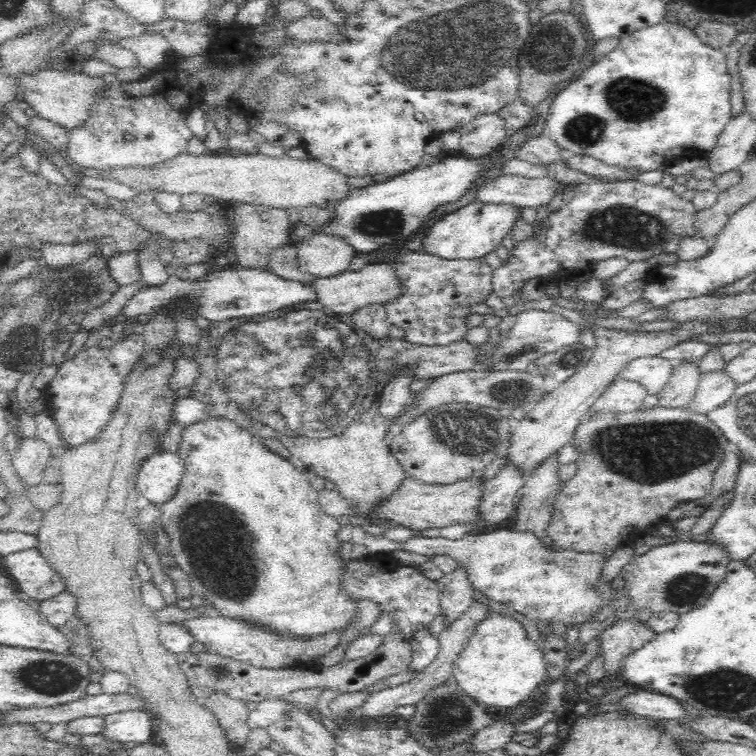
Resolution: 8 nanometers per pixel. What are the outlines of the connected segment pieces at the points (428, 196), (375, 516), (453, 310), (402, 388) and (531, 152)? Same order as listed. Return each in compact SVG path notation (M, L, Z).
M498 146L496 150L476 160L446 153L437 163L420 166L380 184L352 189L344 199L340 199L330 208L334 211L330 224L311 228L300 221L291 229L291 240L297 242L309 239L314 233L320 233L328 237L342 238L355 252L368 253L398 238L406 238L416 232L438 207L454 203L468 192L479 176L485 174L496 162L501 148Z
M405 476L392 494L374 502L374 506L370 506L370 510L368 510L368 514L364 515L371 522L390 521L395 526L402 526L414 532L445 528L452 524L472 523L474 526L478 522L476 506L482 498L483 483L480 478L468 478L454 484L429 485L422 482L421 479Z
M409 252L399 254L389 263L398 277L399 294L384 302L386 320L404 330L404 339L411 344L446 346L463 340L466 335L469 307L480 304L492 294L493 269L485 257L447 261L432 254Z
M402 373L382 389L382 394L379 395L378 412L384 421L394 419L411 402L414 396L410 389L412 382L412 377Z
M546 134L536 136L522 142L517 148L516 158L526 160L530 164L552 164L565 160L567 155L554 141L551 141Z

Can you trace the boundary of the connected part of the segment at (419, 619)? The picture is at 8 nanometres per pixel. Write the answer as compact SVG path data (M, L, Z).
M350 560L347 562L346 576L342 580L342 584L346 589L346 595L350 595L350 599L354 599L356 603L363 599L372 599L376 601L384 614L389 615L395 625L402 631L403 636L412 638L414 632L429 628L430 623L437 616L442 615L442 606L440 593L438 593L438 584L424 578L418 570L420 568L410 568L410 566L400 566L394 572L384 572L380 568L372 568L372 564L364 564L364 562L355 562Z

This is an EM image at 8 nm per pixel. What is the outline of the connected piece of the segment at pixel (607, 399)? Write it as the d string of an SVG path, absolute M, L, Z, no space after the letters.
M616 379L594 401L594 404L582 416L582 420L587 421L601 414L618 417L624 413L638 411L646 395L646 389L638 383Z

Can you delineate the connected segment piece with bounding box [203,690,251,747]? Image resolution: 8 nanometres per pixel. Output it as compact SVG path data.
M214 690L212 694L204 696L203 705L218 719L231 746L244 747L251 731L246 724L249 717L246 700L234 698L223 690Z

